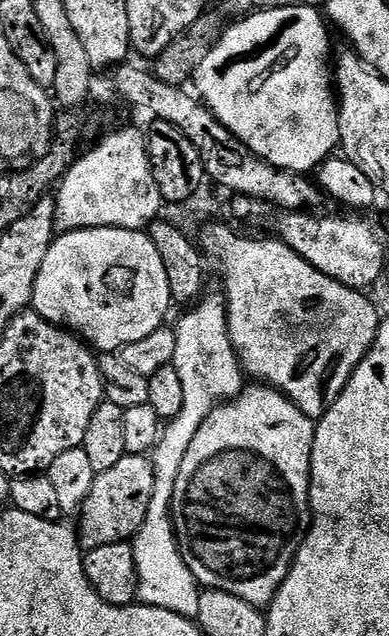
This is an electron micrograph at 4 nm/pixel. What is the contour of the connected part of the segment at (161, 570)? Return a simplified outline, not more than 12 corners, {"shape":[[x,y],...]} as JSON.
{"shape":[[223,293],[174,326],[182,410],[150,455],[154,497],[130,545],[137,599],[195,620],[202,587],[176,543],[190,442],[246,375]]}

